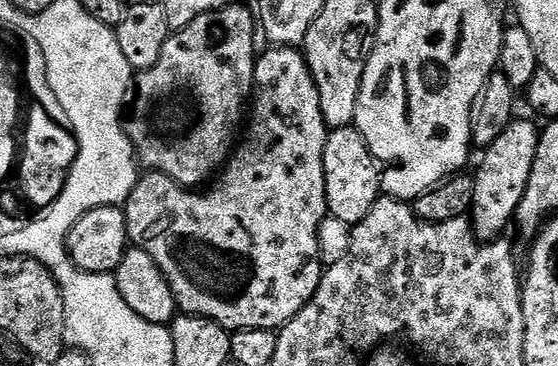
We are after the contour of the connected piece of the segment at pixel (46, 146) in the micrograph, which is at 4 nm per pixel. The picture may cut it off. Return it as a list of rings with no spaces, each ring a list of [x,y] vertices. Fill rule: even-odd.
[[[39,105],[33,106],[24,121],[24,137],[16,161],[16,177],[27,201],[43,209],[50,206],[62,193],[72,162],[78,154],[78,145],[69,128],[60,126]],[[26,125],[26,129],[25,129]]]

